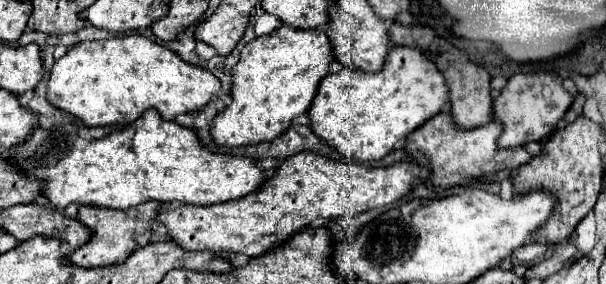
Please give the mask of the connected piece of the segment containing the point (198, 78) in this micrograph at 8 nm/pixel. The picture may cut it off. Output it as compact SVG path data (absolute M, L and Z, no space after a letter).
M124 36L124 38L108 38L108 40L92 40L78 42L72 46L60 60L54 62L48 76L48 102L78 120L86 126L112 126L112 124L132 124L140 118L142 112L156 108L164 120L174 120L178 114L196 112L204 108L214 94L220 90L220 82L208 70L184 62L166 46L160 46L144 36Z

